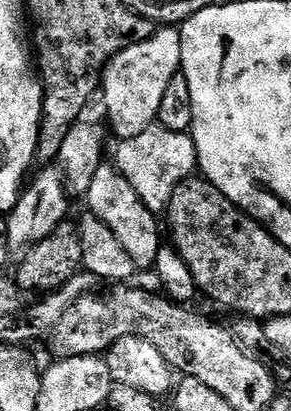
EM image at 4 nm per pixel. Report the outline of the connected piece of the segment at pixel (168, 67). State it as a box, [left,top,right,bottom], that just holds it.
[102,28,181,139]

